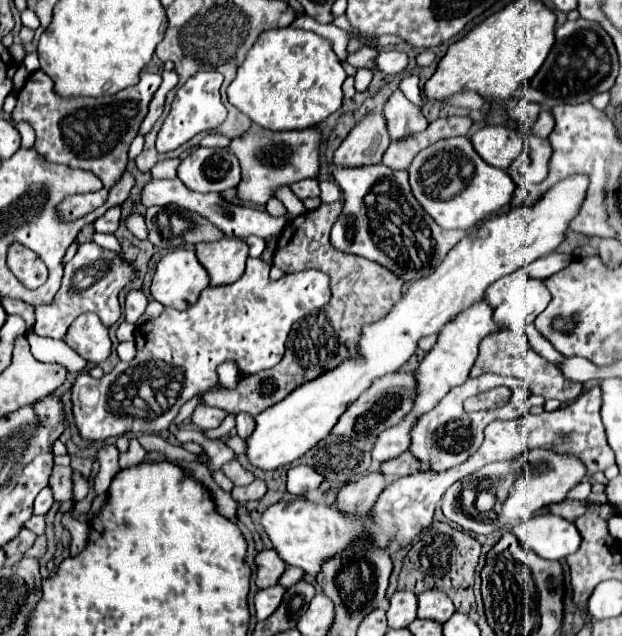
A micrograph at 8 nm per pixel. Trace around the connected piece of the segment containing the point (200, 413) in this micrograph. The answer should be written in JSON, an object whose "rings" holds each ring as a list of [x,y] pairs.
{"rings":[[[201,403],[201,405],[193,411],[193,415],[191,415],[191,421],[193,421],[199,429],[203,429],[203,431],[209,431],[209,429],[219,427],[223,419],[225,419],[225,411],[215,409],[215,407],[209,407],[209,405],[205,405],[205,403]]]}

